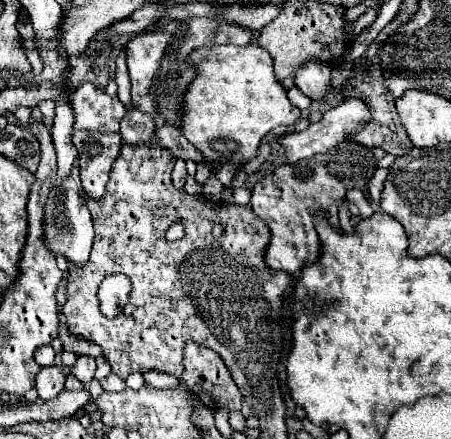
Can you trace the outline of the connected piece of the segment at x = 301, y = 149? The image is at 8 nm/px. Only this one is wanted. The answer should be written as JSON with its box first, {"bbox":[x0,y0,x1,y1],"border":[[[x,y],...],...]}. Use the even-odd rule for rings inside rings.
{"bbox":[279,99,371,163],"border":[[[361,99],[343,101],[341,105],[329,109],[321,121],[311,123],[305,131],[295,131],[295,133],[279,139],[279,143],[283,145],[283,151],[285,151],[285,163],[297,163],[299,159],[311,159],[317,153],[327,153],[337,143],[345,141],[345,137],[351,133],[351,129],[357,129],[357,127],[365,125],[367,121],[371,121],[371,113],[369,113],[369,107]]]}

